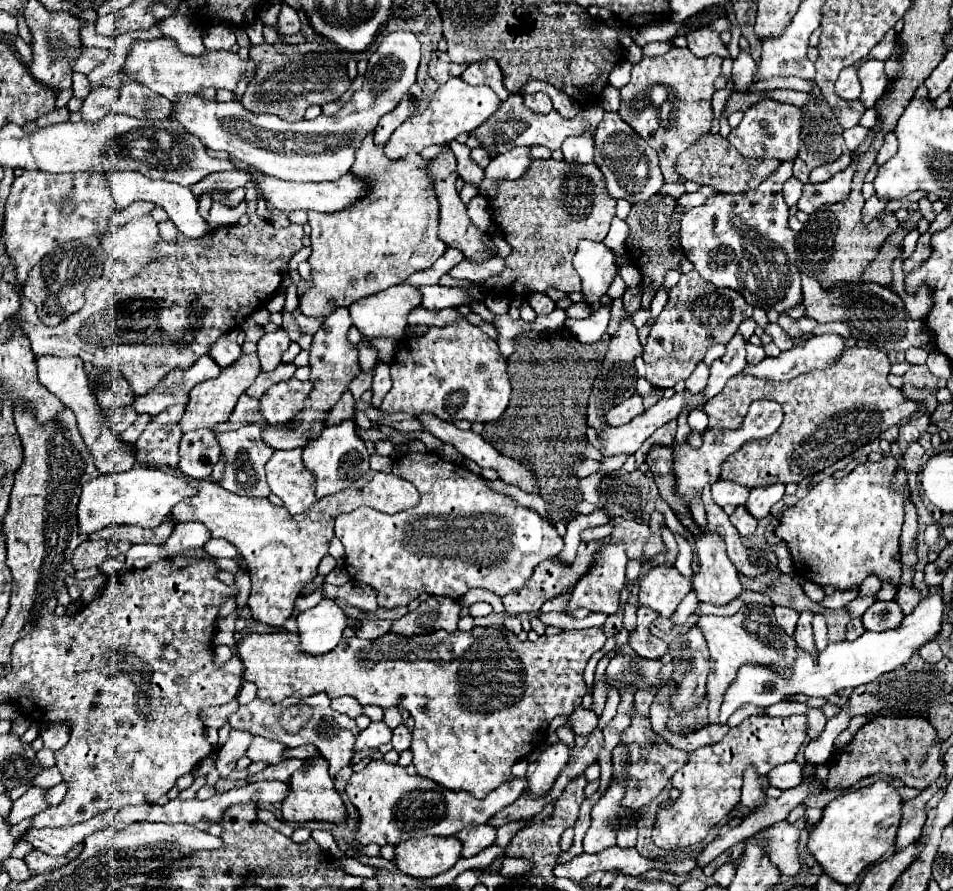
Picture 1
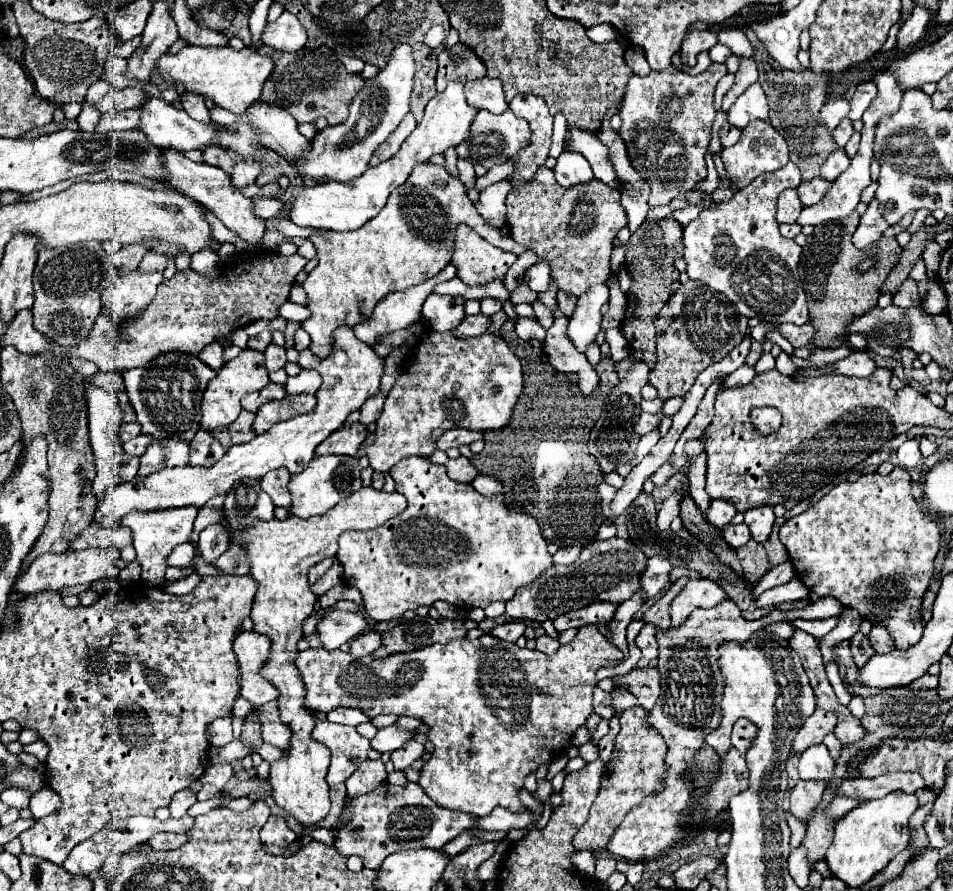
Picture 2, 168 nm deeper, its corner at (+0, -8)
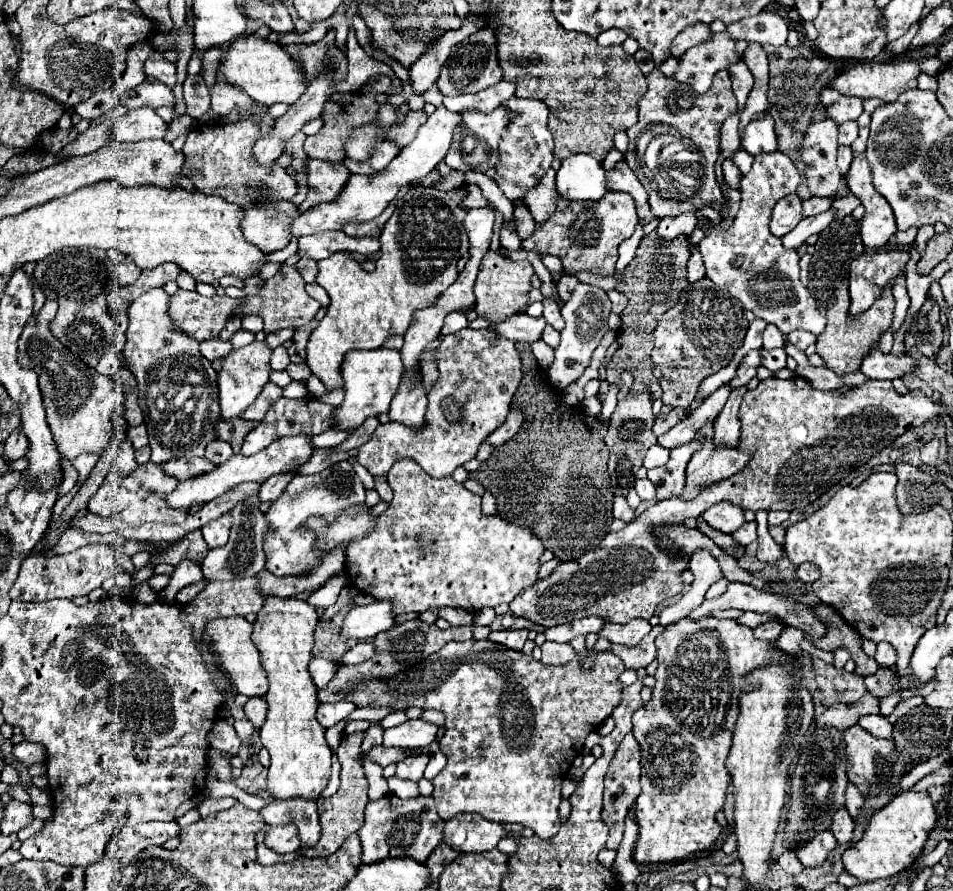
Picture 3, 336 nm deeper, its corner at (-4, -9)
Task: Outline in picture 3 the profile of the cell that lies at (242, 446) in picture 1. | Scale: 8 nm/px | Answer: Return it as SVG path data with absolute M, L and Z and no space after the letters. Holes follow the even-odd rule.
M247 495L241 505L233 507L229 511L229 517L233 519L231 525L231 537L225 547L211 549L201 563L205 579L241 579L249 575L257 575L265 567L265 551L263 551L263 541L269 531L269 521L265 519L265 513L259 509L261 501L259 495Z

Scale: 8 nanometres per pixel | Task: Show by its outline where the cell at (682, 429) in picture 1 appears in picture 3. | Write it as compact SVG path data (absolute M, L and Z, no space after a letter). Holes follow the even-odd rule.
M675 407L675 409L671 409L669 413L657 415L657 417L655 417L655 423L653 423L653 433L655 433L657 437L663 435L663 433L667 433L667 431L669 431L671 427L675 427L685 415L687 415L687 411L681 409L681 407Z

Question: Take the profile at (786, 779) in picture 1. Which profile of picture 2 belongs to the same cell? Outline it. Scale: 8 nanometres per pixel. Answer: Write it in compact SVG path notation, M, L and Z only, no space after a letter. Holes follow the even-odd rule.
M799 780L797 786L791 790L791 796L789 796L791 814L799 822L807 824L813 818L813 812L817 810L823 792L825 792L825 784L823 782L805 782L805 780Z

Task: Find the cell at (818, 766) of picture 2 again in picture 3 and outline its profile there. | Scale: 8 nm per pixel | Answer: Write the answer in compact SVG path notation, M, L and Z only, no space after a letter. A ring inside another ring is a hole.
M839 807L831 815L831 831L839 843L847 843L853 837L853 819L847 811L847 807Z

